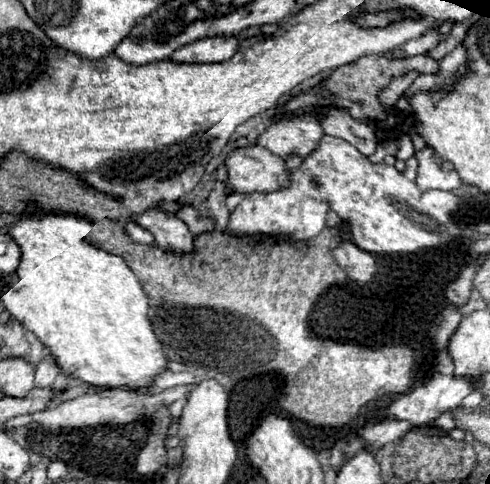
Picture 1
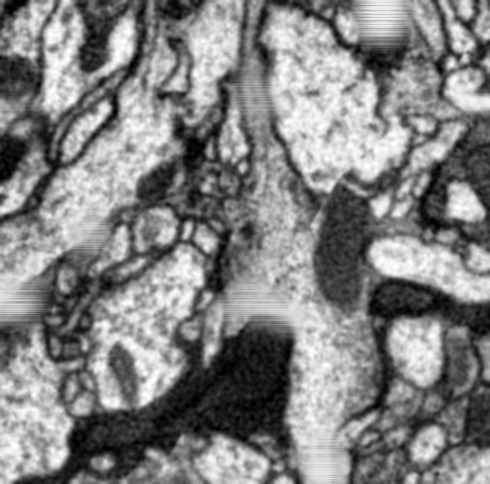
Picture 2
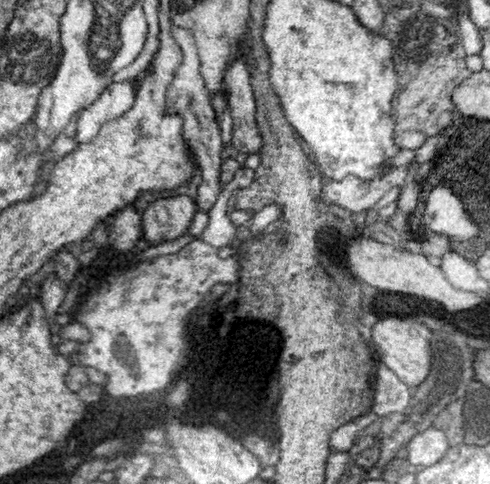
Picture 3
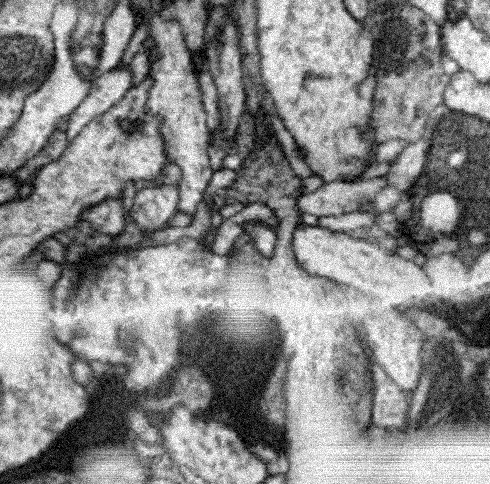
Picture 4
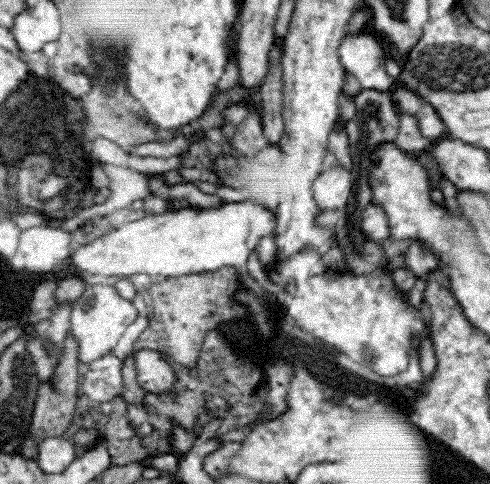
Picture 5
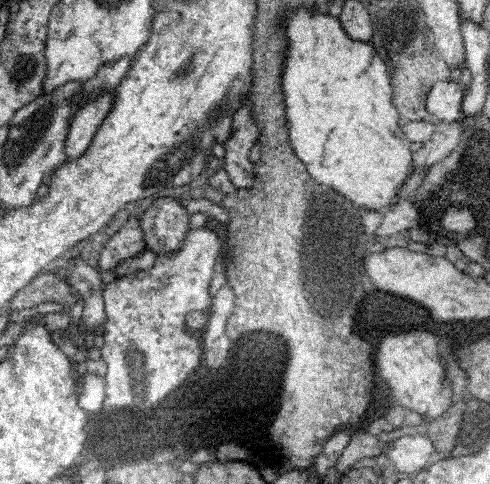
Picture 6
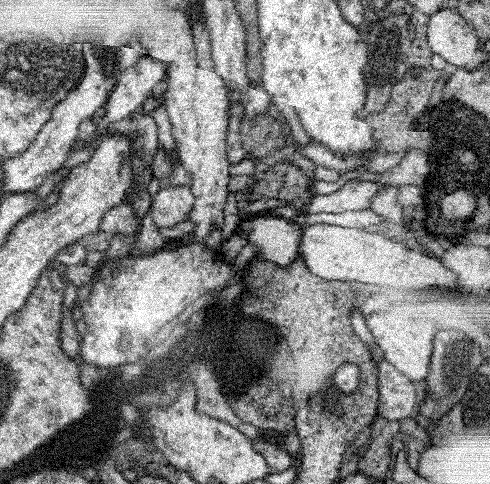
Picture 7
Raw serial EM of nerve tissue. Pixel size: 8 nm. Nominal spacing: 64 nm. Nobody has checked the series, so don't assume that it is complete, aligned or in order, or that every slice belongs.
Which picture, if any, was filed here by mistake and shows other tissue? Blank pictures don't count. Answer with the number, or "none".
none

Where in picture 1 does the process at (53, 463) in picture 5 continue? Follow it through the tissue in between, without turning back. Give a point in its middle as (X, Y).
(359, 480)

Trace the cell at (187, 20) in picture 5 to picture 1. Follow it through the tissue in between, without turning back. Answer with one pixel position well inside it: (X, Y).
(83, 300)

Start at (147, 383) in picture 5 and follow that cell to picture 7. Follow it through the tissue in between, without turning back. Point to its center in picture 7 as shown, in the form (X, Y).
(346, 379)

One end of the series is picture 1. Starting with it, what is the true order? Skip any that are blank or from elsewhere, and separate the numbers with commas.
1, 6, 2, 3, 4, 7, 5

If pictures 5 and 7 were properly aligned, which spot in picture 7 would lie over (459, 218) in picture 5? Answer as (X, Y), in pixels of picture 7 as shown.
(28, 223)

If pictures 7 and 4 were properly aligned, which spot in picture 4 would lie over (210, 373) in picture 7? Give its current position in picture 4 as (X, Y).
(210, 369)

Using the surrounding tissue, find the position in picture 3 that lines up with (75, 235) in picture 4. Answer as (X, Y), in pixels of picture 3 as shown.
(84, 243)

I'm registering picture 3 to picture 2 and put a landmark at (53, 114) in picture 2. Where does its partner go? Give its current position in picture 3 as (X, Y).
(66, 100)

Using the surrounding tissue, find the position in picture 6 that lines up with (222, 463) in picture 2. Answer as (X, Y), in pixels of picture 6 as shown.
(213, 474)

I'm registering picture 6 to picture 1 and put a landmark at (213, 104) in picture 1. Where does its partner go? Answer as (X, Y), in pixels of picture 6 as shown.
(130, 160)

